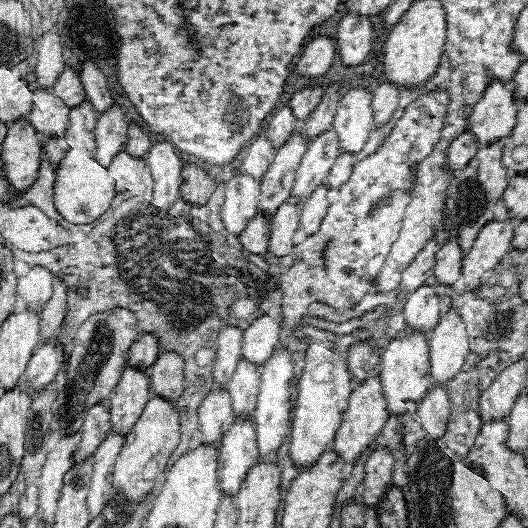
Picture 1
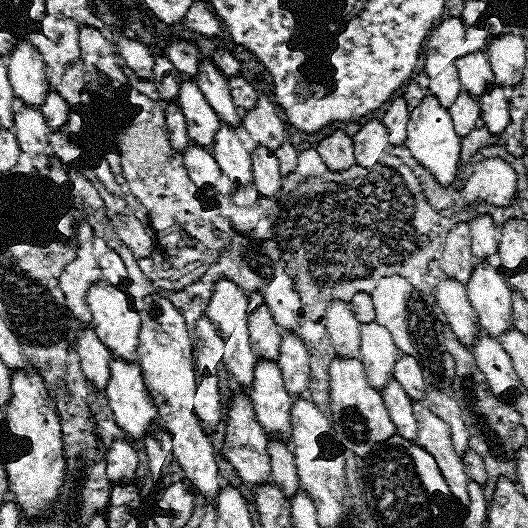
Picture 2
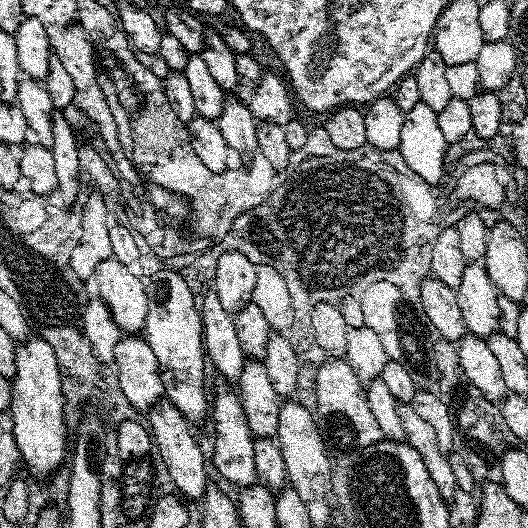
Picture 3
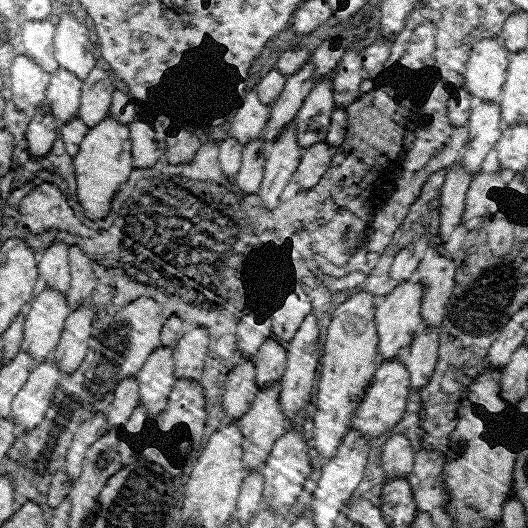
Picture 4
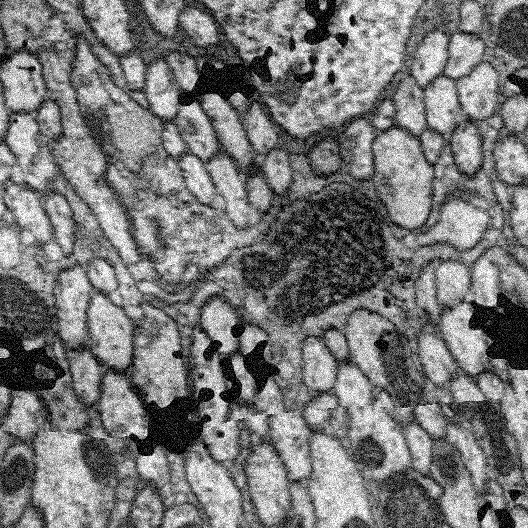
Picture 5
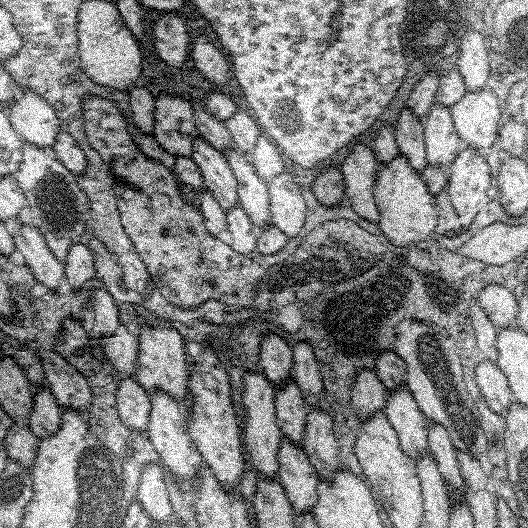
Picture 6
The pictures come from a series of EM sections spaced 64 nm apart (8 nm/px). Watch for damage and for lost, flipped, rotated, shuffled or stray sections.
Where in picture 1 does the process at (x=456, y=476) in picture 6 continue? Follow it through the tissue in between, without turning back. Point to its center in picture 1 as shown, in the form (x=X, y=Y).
(x=96, y=427)

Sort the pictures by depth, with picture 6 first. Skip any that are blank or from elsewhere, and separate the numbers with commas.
6, 1, 5, 4, 2, 3

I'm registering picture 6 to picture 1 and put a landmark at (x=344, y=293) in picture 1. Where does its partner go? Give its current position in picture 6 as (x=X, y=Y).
(x=178, y=287)

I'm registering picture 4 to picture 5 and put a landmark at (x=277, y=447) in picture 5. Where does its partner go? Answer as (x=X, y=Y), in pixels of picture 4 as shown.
(x=272, y=449)

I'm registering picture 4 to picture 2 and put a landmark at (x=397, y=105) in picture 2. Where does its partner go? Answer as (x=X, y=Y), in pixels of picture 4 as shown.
(x=120, y=91)

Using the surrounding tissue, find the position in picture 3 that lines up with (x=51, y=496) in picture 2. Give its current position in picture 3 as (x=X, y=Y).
(x=61, y=482)

